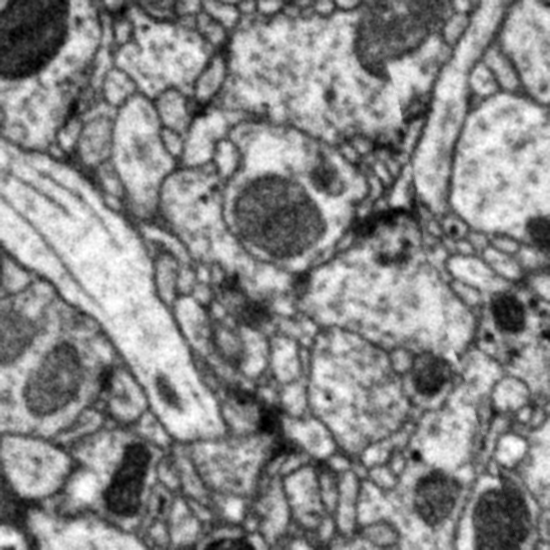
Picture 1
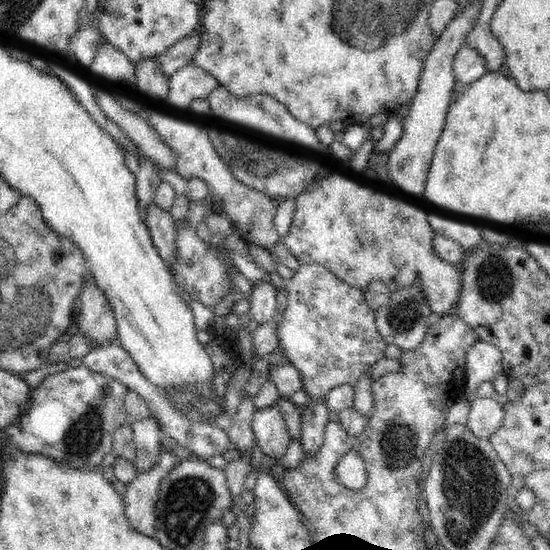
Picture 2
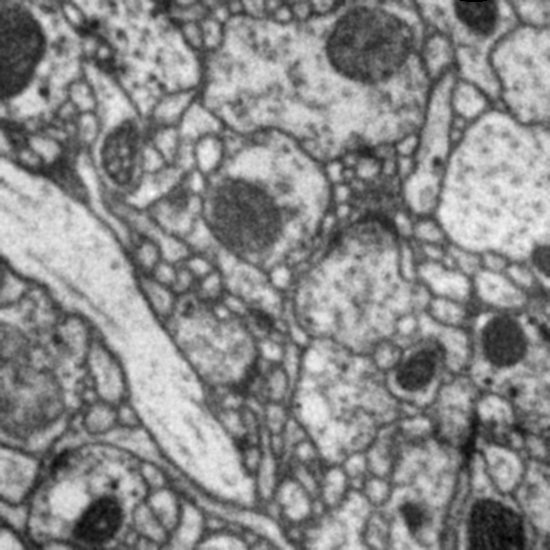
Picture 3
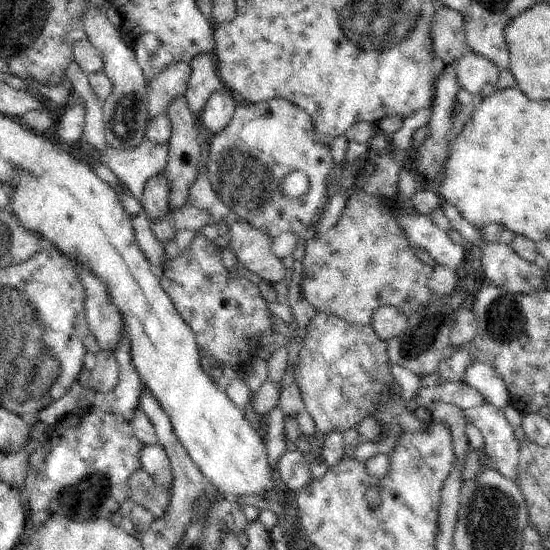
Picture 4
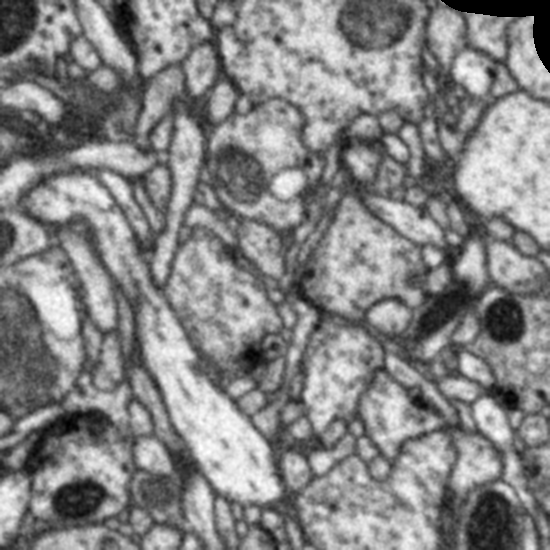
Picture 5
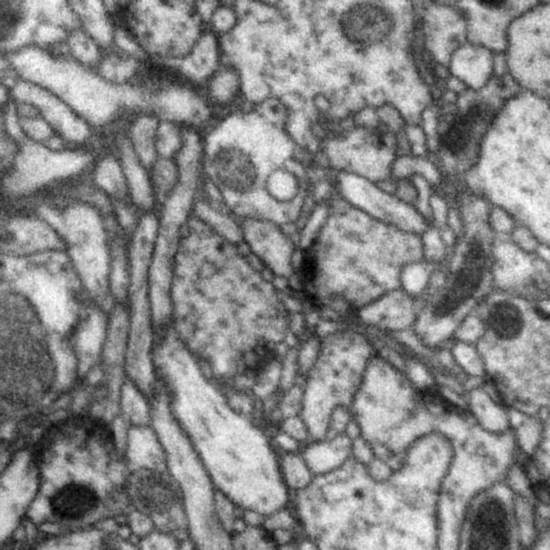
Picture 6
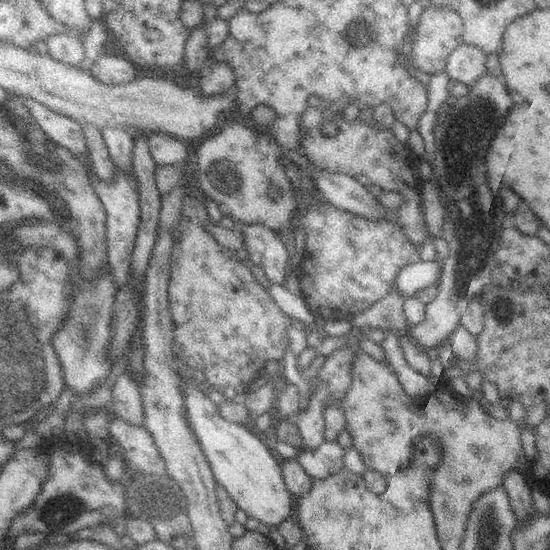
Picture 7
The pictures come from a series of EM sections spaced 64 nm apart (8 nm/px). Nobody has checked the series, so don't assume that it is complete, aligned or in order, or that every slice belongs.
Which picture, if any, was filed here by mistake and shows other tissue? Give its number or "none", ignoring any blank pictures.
none

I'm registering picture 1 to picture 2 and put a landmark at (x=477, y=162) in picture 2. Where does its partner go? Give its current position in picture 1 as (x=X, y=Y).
(x=498, y=168)

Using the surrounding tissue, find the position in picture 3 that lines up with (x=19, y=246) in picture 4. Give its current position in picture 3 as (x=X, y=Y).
(x=15, y=284)

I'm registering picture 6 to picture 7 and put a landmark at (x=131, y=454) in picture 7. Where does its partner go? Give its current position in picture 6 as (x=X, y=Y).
(x=132, y=446)

